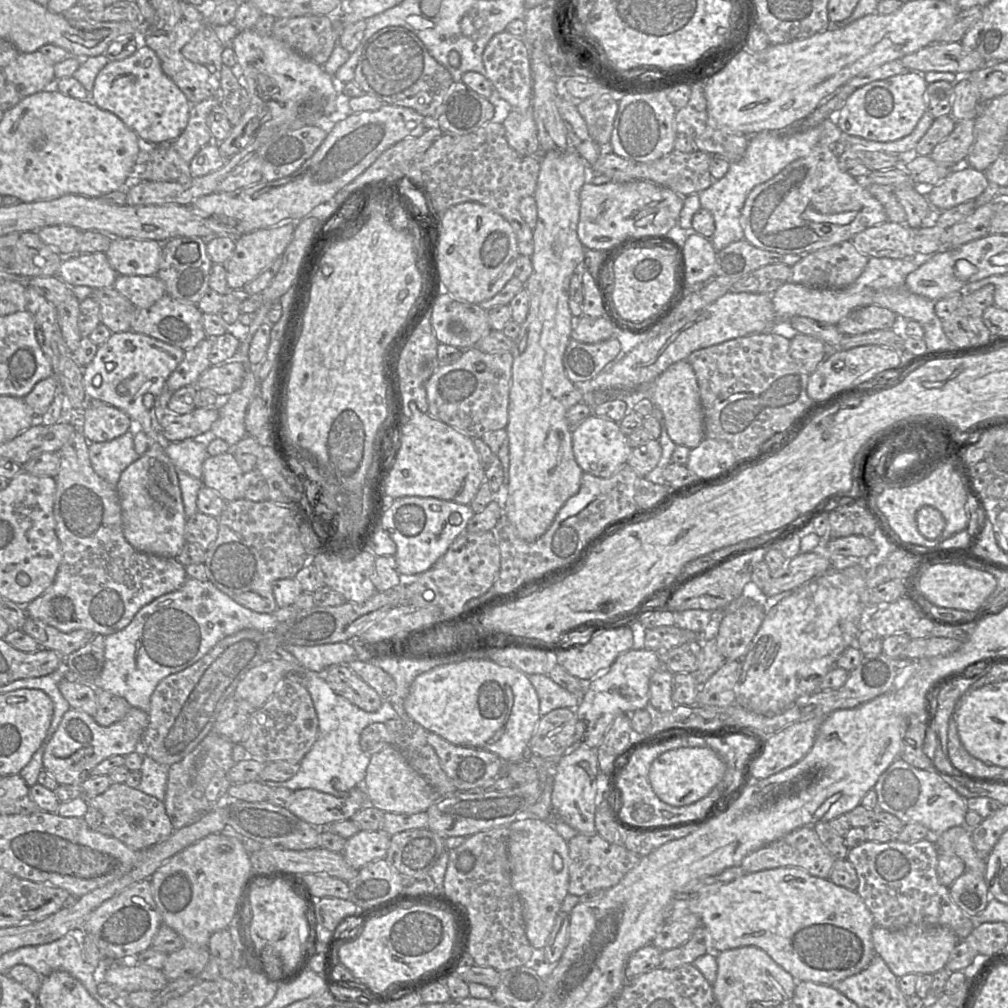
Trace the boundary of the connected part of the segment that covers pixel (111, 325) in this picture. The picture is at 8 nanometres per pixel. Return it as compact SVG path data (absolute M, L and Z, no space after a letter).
M115 288L93 289L91 294L100 307L100 323L112 333L131 331L138 308Z

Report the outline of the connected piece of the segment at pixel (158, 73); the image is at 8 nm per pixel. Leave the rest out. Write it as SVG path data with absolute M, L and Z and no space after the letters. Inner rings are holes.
M142 44L129 57L109 61L98 73L91 100L119 117L145 146L162 145L178 138L188 125L191 104L180 88L163 72L160 59Z

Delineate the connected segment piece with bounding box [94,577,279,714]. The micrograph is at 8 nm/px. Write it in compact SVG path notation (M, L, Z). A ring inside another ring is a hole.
M187 577L180 589L146 604L125 628L105 637L105 664L101 675L94 681L94 688L123 697L132 707L149 714L151 696L162 679L190 667L227 636L244 629L272 631L278 623L273 614L258 613L238 604L211 581Z

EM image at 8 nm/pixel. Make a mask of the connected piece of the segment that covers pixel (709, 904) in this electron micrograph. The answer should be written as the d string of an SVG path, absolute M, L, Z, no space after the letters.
M778 867L759 872L746 873L731 882L716 882L703 887L696 894L696 914L700 917L701 925L707 928L712 936L712 951L736 949L754 946L765 951L778 965L789 972L796 982L812 981L819 984L832 985L865 969L875 955L872 930L875 927L873 916L856 891L834 884L830 879L813 876L798 867Z

